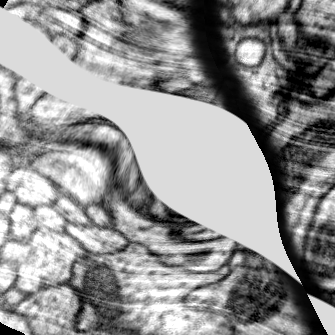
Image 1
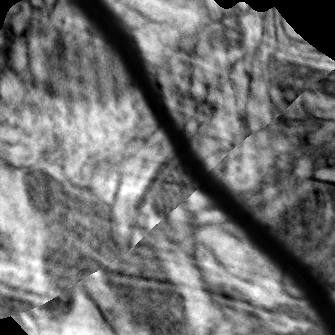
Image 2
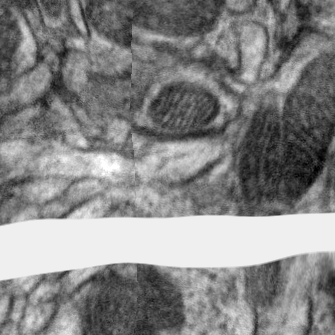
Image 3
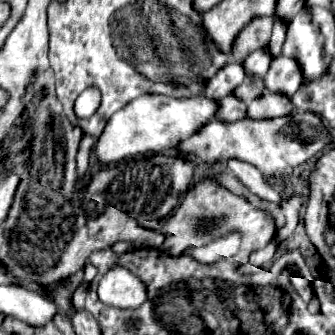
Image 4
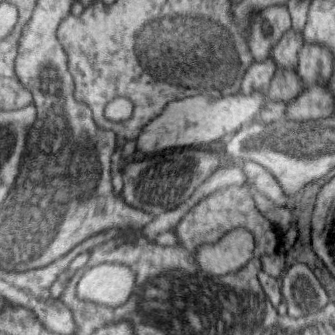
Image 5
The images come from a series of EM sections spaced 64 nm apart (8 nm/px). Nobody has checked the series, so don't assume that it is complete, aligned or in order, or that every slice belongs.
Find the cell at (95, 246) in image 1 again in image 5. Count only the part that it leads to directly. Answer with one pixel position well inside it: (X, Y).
(259, 78)

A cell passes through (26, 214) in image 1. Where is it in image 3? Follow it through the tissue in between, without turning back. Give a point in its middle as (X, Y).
(35, 317)

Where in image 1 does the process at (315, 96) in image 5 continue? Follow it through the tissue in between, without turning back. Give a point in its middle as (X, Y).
(70, 172)

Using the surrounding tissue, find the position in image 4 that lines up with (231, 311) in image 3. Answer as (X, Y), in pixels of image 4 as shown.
(70, 48)

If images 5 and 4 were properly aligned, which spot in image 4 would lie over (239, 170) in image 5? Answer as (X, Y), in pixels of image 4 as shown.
(222, 169)

